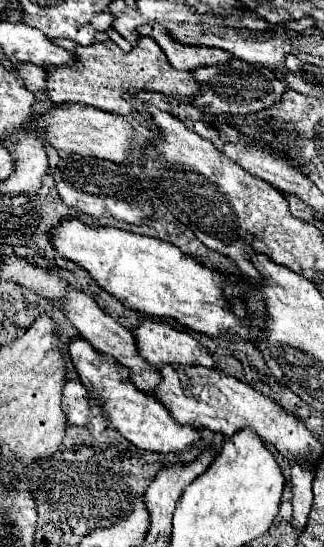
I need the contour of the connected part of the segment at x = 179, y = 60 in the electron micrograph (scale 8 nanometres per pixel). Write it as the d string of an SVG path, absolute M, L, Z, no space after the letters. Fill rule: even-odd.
M148 23L140 27L142 35L150 35L166 53L168 61L174 69L180 71L196 71L198 67L212 67L212 65L224 65L232 59L228 51L222 49L208 49L208 47L188 47L178 41L174 41L168 31L158 23Z

